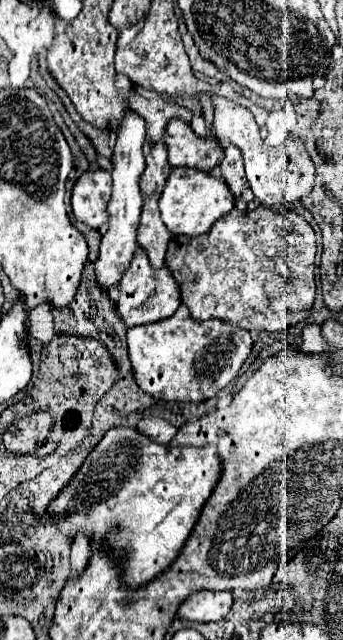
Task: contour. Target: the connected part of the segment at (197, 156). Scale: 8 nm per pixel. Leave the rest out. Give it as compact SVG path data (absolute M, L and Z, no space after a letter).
M170 119L166 125L166 137L162 141L168 147L168 161L172 167L196 167L202 171L212 171L224 155L218 141L198 137L182 119Z

